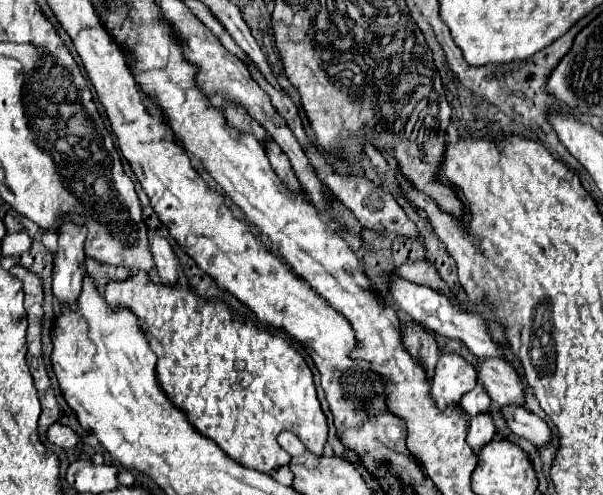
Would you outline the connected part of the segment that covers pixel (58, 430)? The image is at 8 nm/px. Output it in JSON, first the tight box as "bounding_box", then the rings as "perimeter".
{"bounding_box":[46,423,80,449],"perimeter":[[[54,423],[52,427],[48,427],[46,437],[48,437],[48,441],[50,441],[52,445],[62,447],[62,449],[72,449],[72,447],[76,447],[76,443],[80,441],[78,435],[76,435],[70,427],[60,425],[60,423]]]}

